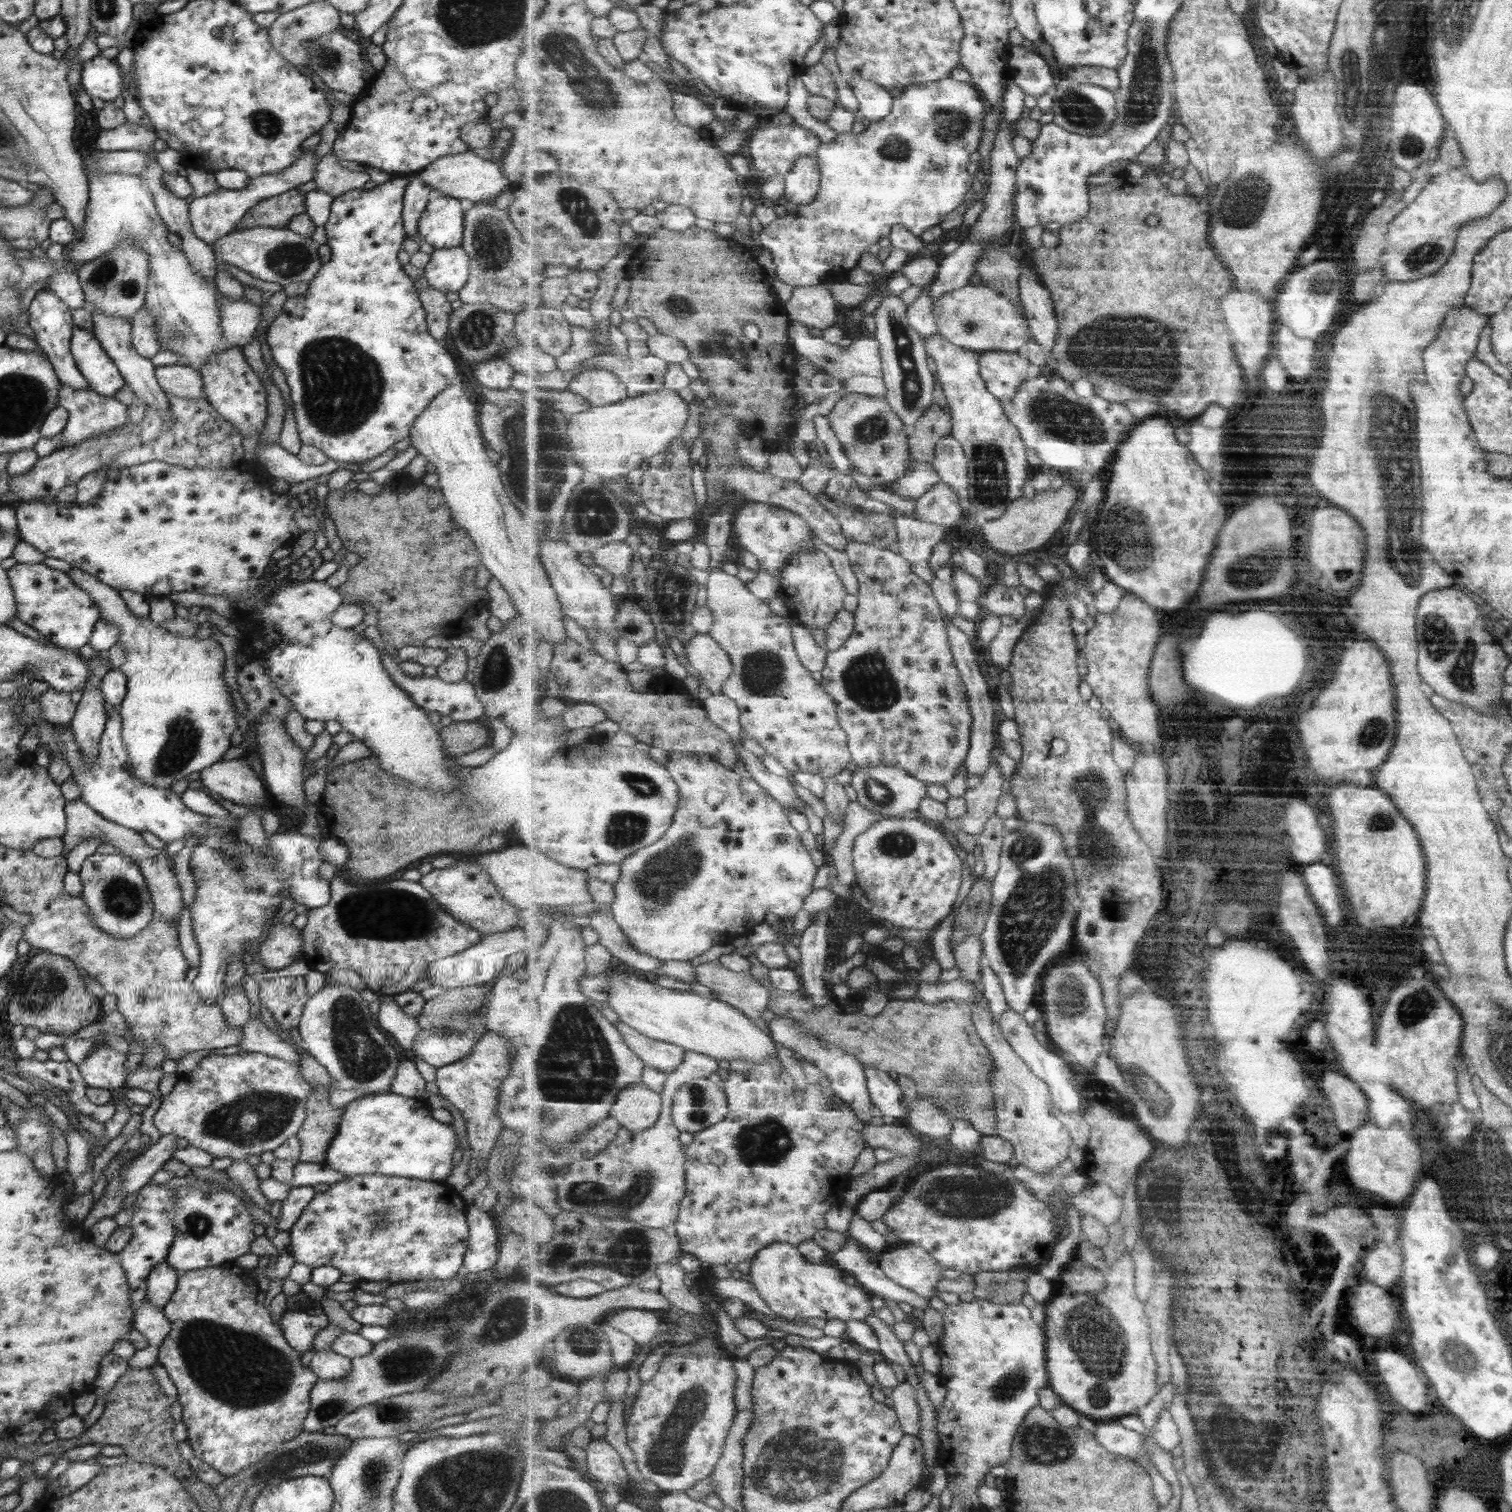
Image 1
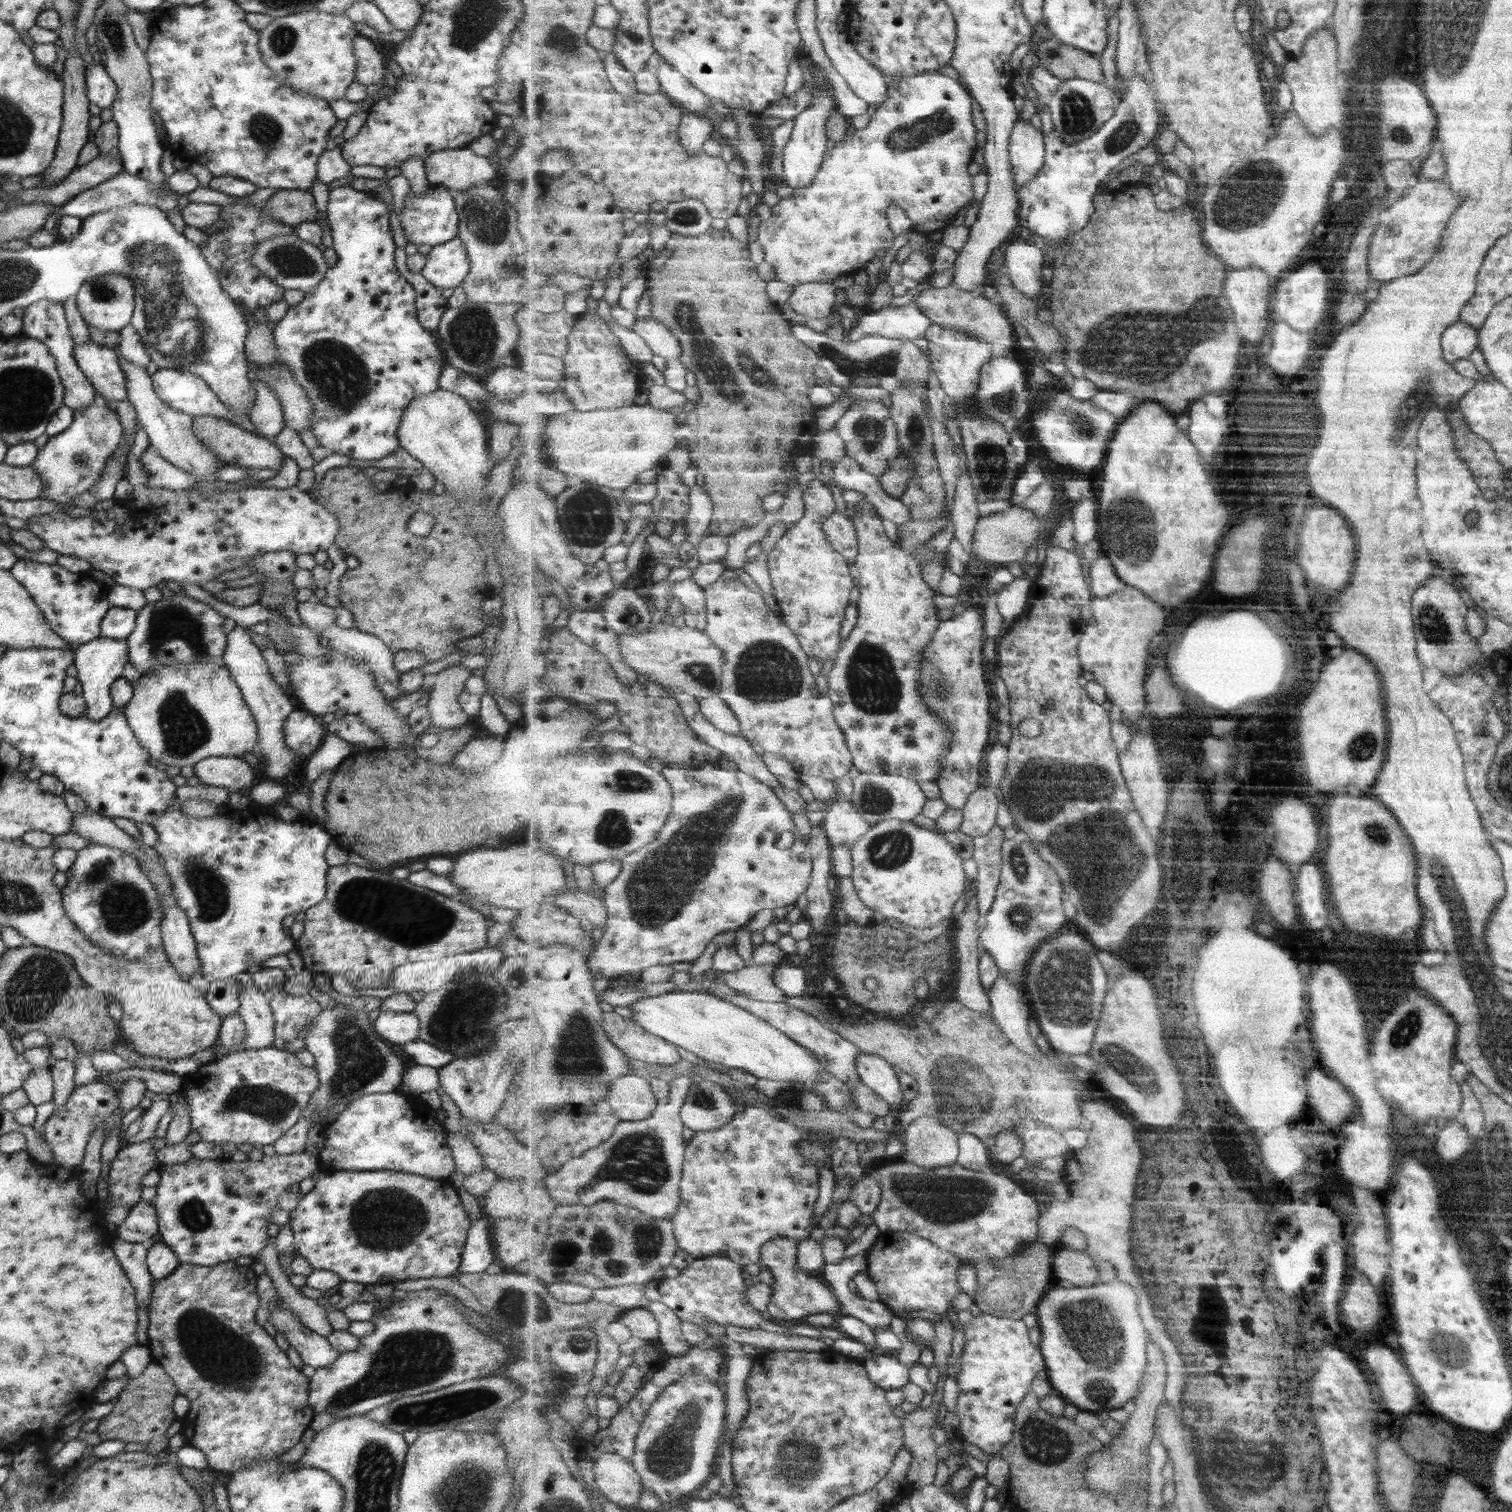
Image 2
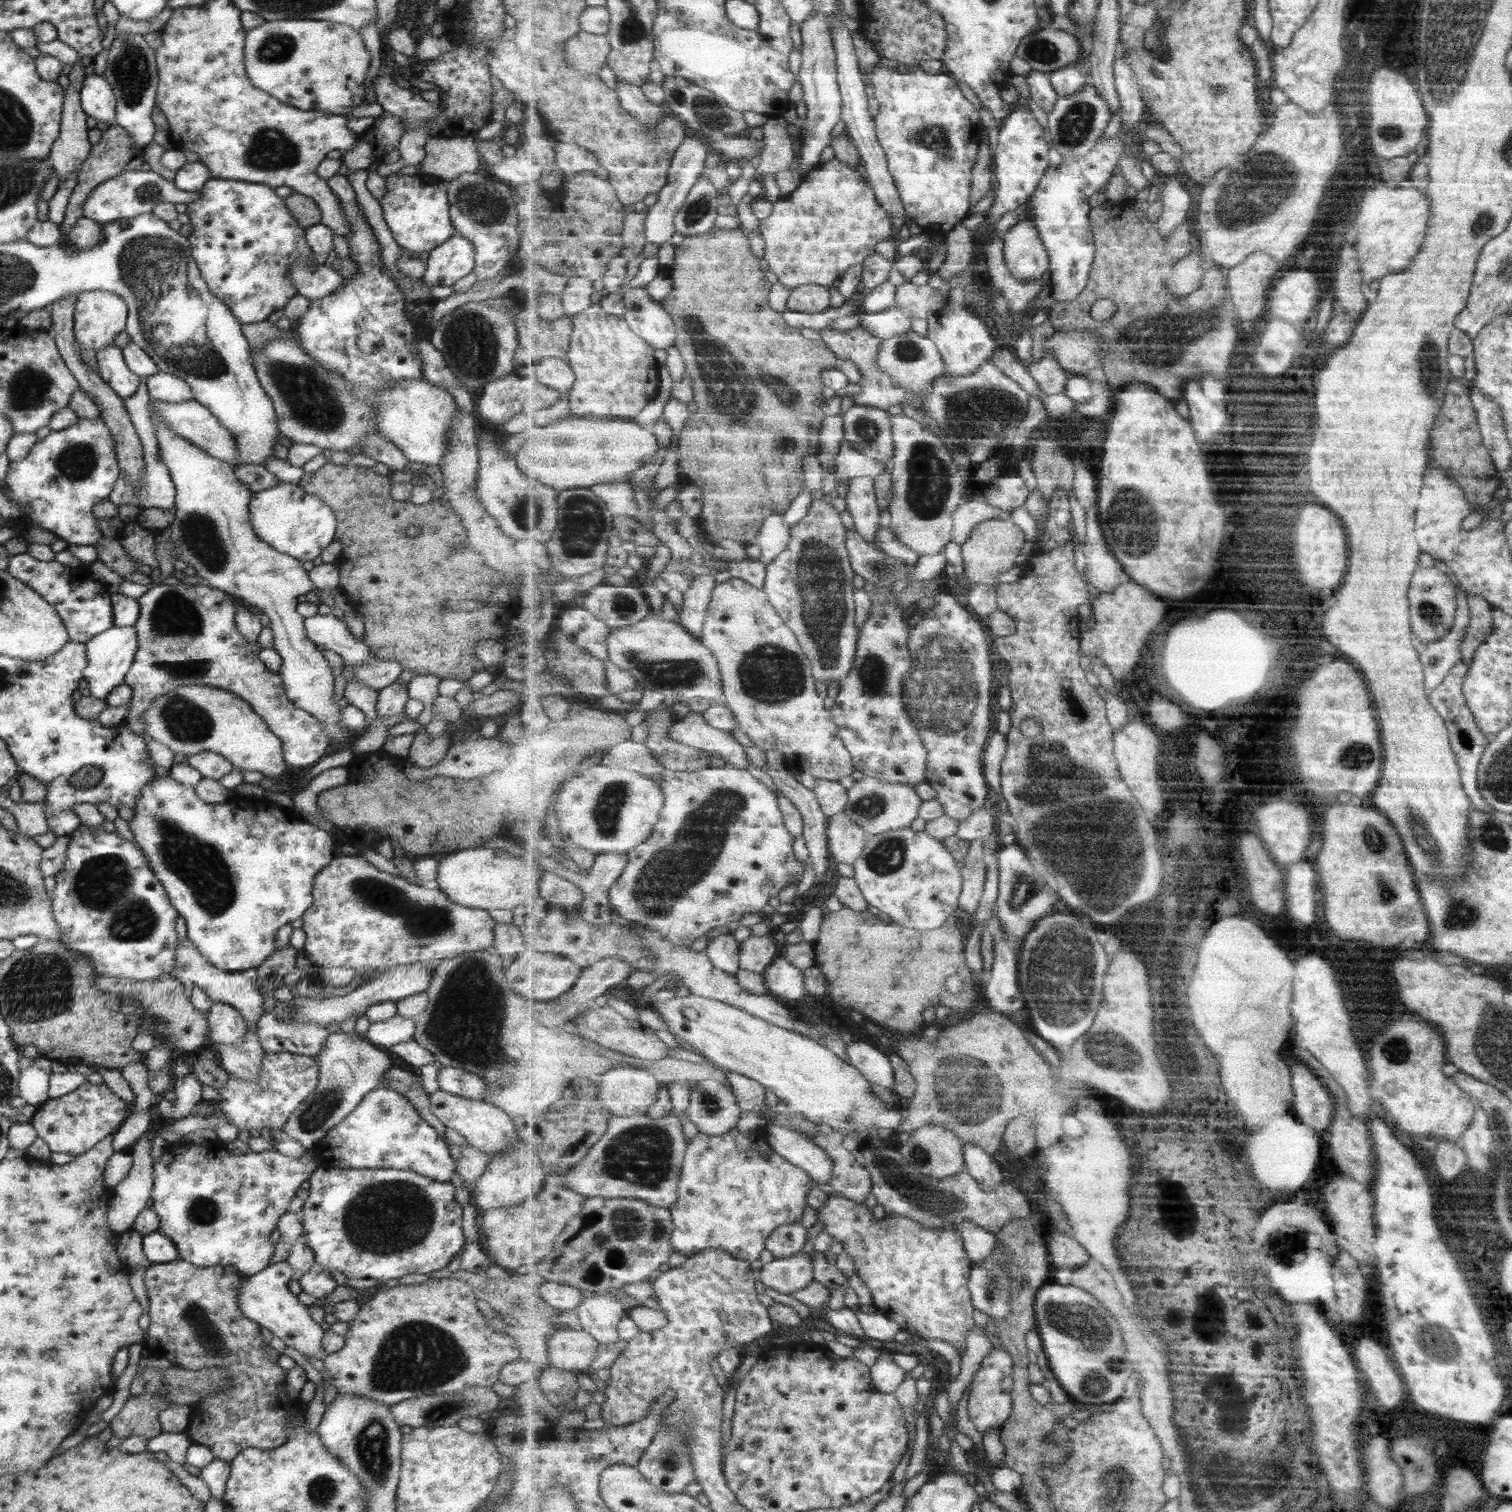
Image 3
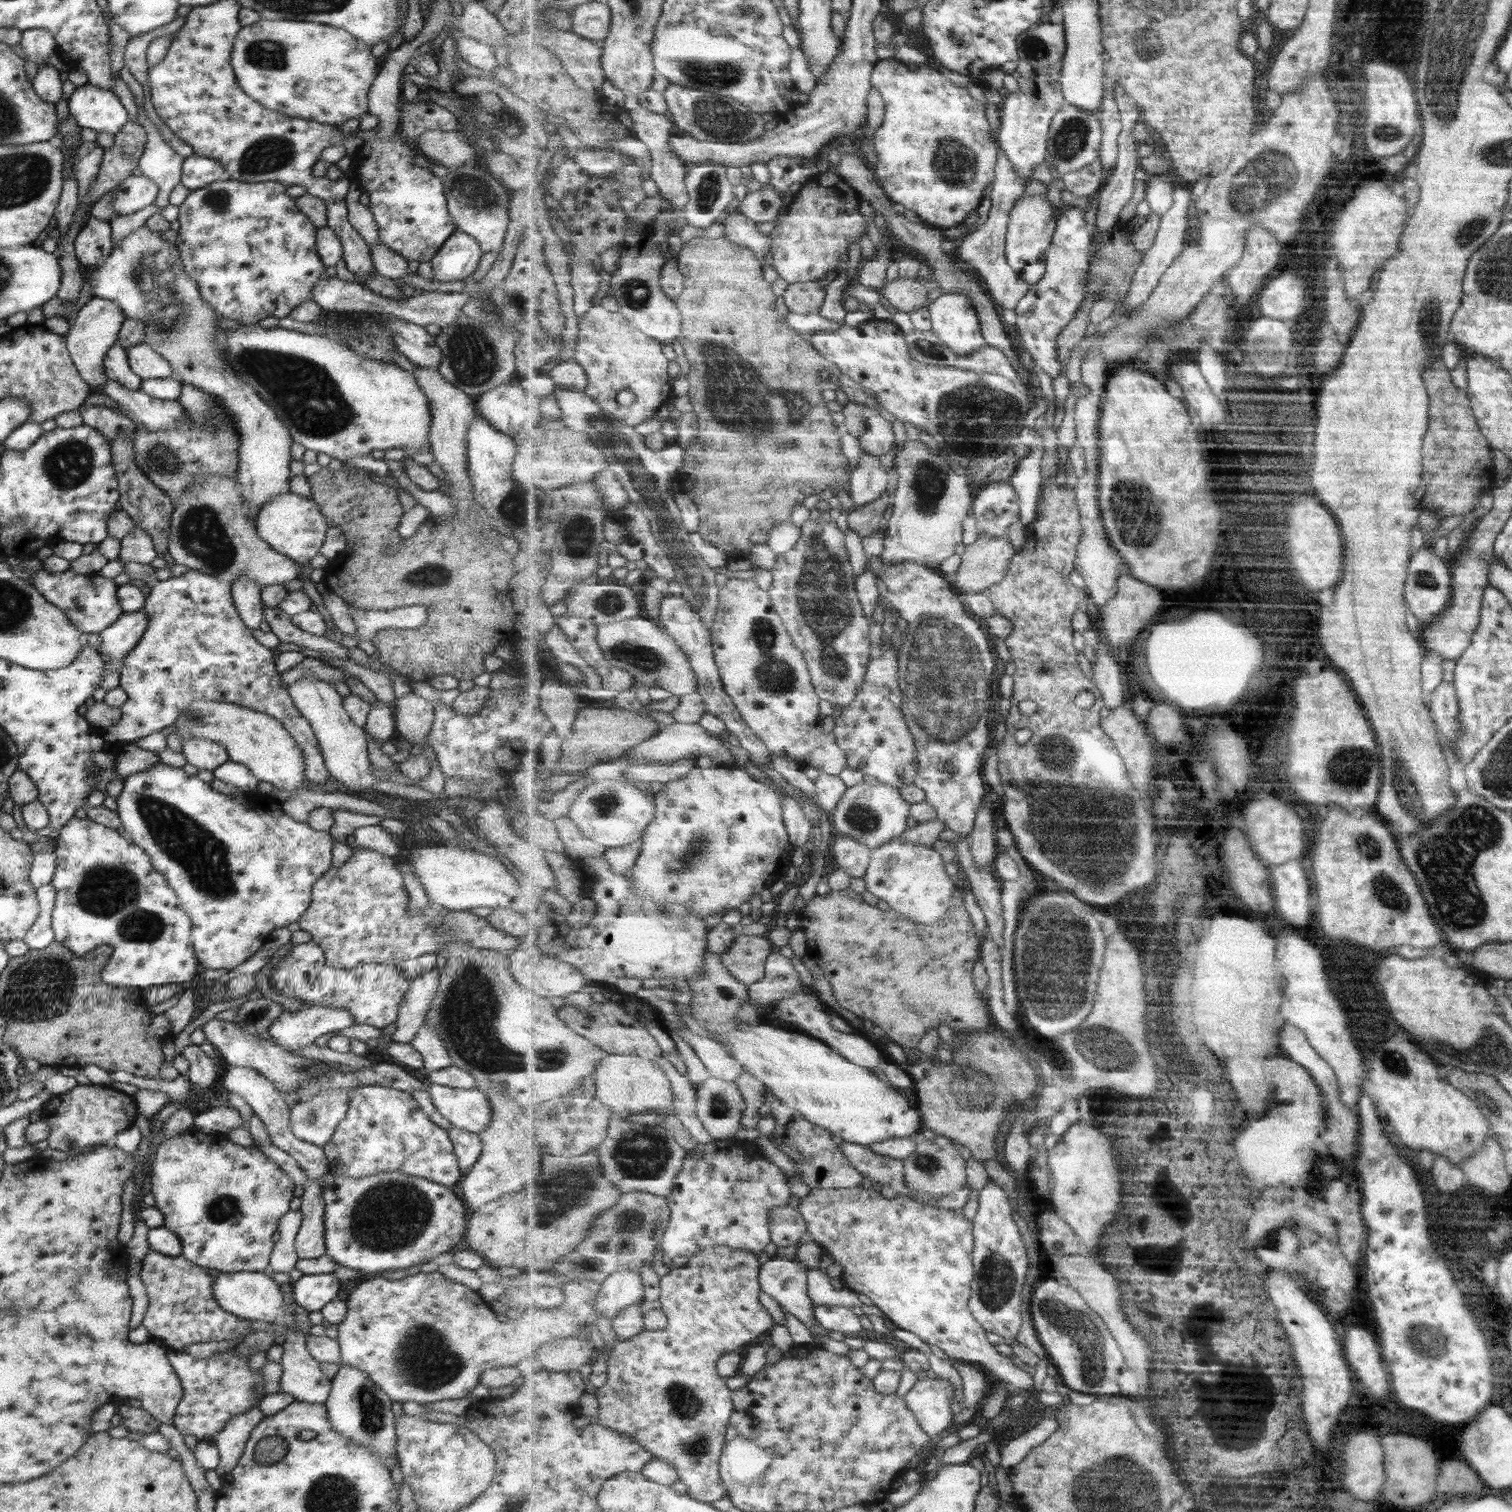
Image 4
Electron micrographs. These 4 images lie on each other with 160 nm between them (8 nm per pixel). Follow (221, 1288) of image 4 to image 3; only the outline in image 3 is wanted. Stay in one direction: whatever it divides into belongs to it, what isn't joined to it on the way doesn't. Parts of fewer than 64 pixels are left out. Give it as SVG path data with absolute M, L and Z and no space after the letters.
M284 1260L267 1265L263 1270L241 1279L236 1288L238 1309L245 1318L267 1328L273 1336L280 1338L285 1346L294 1348L303 1356L307 1354L322 1359L320 1340L324 1330L309 1317L307 1306L287 1289L287 1281L292 1272Z

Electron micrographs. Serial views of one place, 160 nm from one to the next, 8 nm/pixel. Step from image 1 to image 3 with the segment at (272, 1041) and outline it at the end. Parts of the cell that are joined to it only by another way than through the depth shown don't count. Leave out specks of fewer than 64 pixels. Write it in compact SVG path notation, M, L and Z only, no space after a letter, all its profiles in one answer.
M187 938L185 941L178 939L177 945L175 945L173 960L175 960L175 967L173 967L173 971L171 971L171 978L178 980L185 988L187 988L187 984L197 986L212 1003L222 1002L223 1004L232 1006L235 1010L239 1011L246 1027L257 1024L257 1020L261 1018L260 1012L262 1011L263 996L251 978L247 978L241 973L227 973L210 966L209 963L199 955L197 949L191 945L191 942L189 942Z

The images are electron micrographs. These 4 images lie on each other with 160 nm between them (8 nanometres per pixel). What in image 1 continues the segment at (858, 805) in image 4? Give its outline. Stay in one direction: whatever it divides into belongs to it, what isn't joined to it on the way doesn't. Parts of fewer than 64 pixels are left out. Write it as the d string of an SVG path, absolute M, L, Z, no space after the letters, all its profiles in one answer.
M868 766L858 767L851 777L851 786L856 791L857 800L877 814L884 816L895 816L901 818L907 816L912 810L919 810L921 801L928 796L927 782L915 778L907 770L898 766Z

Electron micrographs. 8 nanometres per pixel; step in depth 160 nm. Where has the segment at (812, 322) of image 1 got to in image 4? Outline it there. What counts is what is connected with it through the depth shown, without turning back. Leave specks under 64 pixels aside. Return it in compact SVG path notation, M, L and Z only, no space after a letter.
M816 281L798 282L787 286L783 293L790 312L819 314L824 305L827 290Z

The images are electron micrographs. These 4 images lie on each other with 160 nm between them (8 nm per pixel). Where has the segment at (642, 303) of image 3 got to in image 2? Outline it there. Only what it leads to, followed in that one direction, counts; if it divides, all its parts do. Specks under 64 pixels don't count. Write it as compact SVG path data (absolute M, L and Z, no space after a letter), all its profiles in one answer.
M652 314L648 317L639 317L632 329L646 340L655 355L669 360L680 358L683 354L681 343L673 331Z

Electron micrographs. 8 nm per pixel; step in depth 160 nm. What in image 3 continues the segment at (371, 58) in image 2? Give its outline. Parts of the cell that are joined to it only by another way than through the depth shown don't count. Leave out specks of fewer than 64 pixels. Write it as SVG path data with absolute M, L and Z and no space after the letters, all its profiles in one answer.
M379 68L379 72L377 72L373 82L375 82L373 90L377 98L377 104L381 106L383 111L396 116L400 120L402 131L399 135L397 146L400 152L400 159L403 160L405 166L419 164L426 155L424 153L425 141L430 137L426 122L438 114L440 106L435 102L424 100L417 91L400 88L395 84L395 77L390 74L383 75L381 68Z

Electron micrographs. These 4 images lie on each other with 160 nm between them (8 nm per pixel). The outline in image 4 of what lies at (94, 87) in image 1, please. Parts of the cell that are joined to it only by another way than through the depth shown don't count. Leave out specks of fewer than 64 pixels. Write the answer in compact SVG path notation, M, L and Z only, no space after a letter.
M88 82L75 87L68 97L68 114L79 129L117 134L129 120L123 103L113 91L91 86Z

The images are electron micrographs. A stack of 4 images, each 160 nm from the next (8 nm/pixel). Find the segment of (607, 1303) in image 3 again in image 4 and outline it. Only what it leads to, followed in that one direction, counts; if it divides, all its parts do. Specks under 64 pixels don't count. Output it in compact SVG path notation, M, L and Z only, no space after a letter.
M629 1269L610 1274L603 1282L596 1300L596 1314L611 1318L623 1308L641 1304L644 1300L644 1284L641 1273Z

